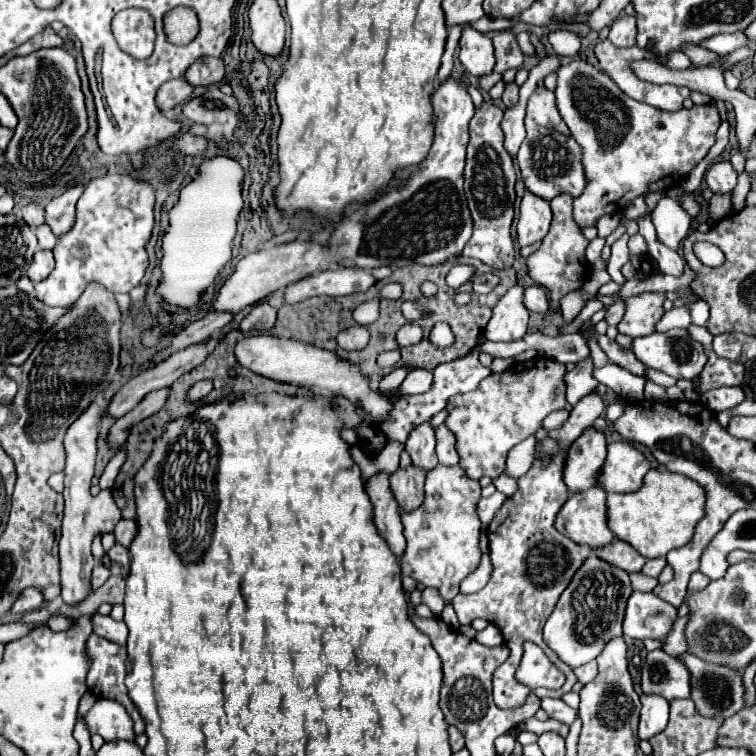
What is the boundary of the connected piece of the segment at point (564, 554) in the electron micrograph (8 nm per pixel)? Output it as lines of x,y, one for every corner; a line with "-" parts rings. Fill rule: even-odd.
545,437
537,443
535,447
535,461
531,465
531,469
517,479
517,485
519,489
507,497
501,505
501,509
495,513
489,529
487,529
487,535
489,535
489,559
491,559
491,565
493,565
493,571
491,571
491,577
489,577
489,583
477,591
477,593
471,593
471,595
465,595
465,593
459,593
453,601
455,605
455,611
457,611
457,617
459,617
459,625
471,625
473,619
477,617
483,617
487,621
491,621
493,625
497,625
503,633
503,639
505,639
505,645
511,649
511,655
509,659
493,673
493,699
495,703
501,707
501,709
515,709
519,705
523,705
523,701
527,699
527,695
531,693
531,689
523,683
519,683
515,679
515,669
523,657
523,643
525,641
533,641
537,643
541,649
545,649
547,657
551,659
551,663
555,667
559,667
567,681
561,689
539,689
535,691
539,697
561,697
565,695
567,691
571,691
571,687
577,683
577,677
575,673
571,671
571,667
567,663
563,663
555,651
551,651
545,643
543,643
543,623
547,621
547,615
553,611
559,595
563,593
563,589
567,587
567,583
571,581
571,575
575,575
575,571
579,569
579,563
583,563
583,559
589,555
589,547
579,547
575,541
567,539
565,535
561,535
557,529
555,529
555,517
559,513
559,509
563,507
563,503
567,501
569,497
569,489
563,481
563,465
565,465
565,459
567,459
567,451
569,447
559,447
559,443
551,437
-
543,457
549,457
549,461
543,461

